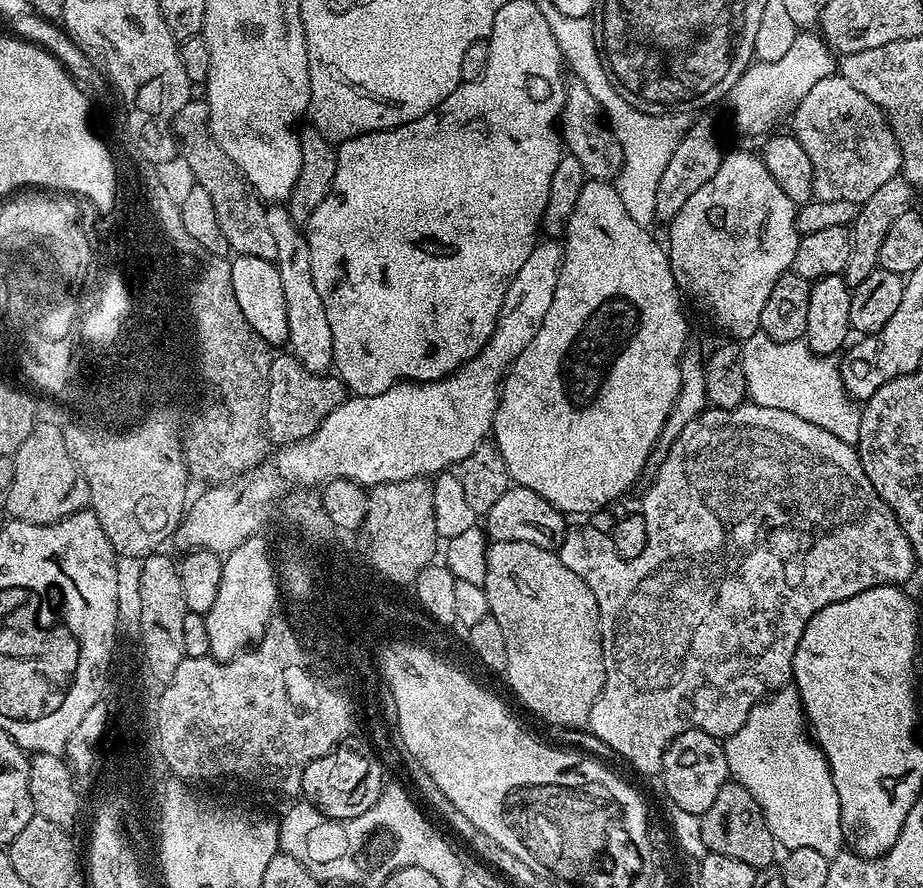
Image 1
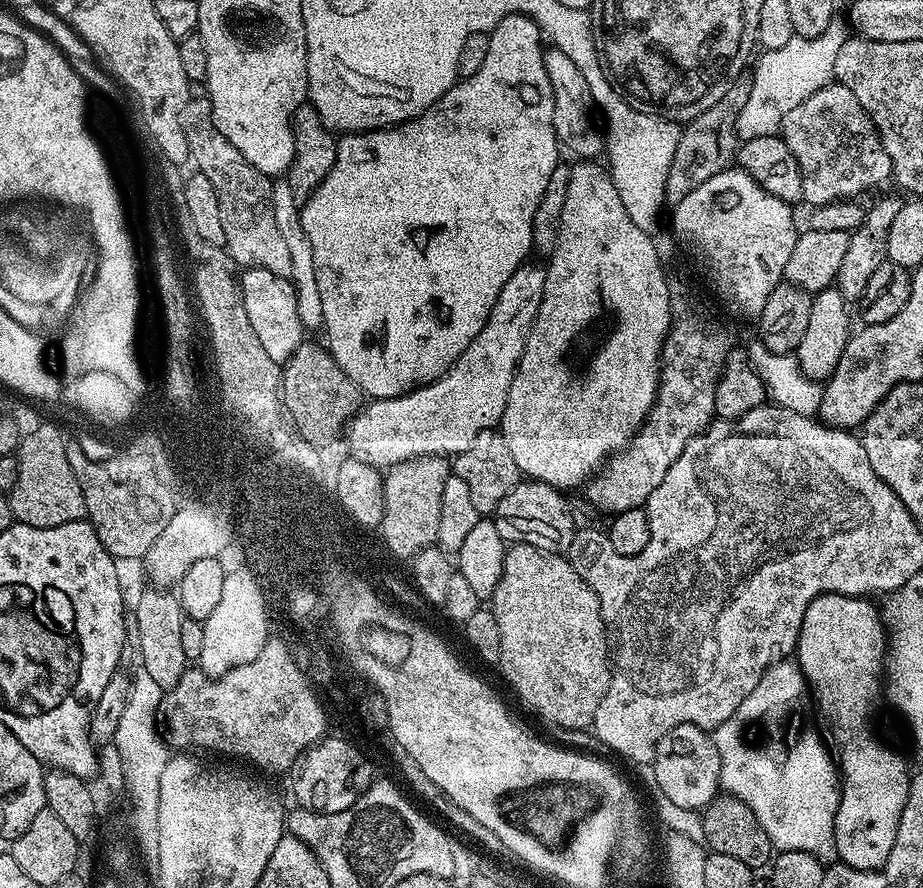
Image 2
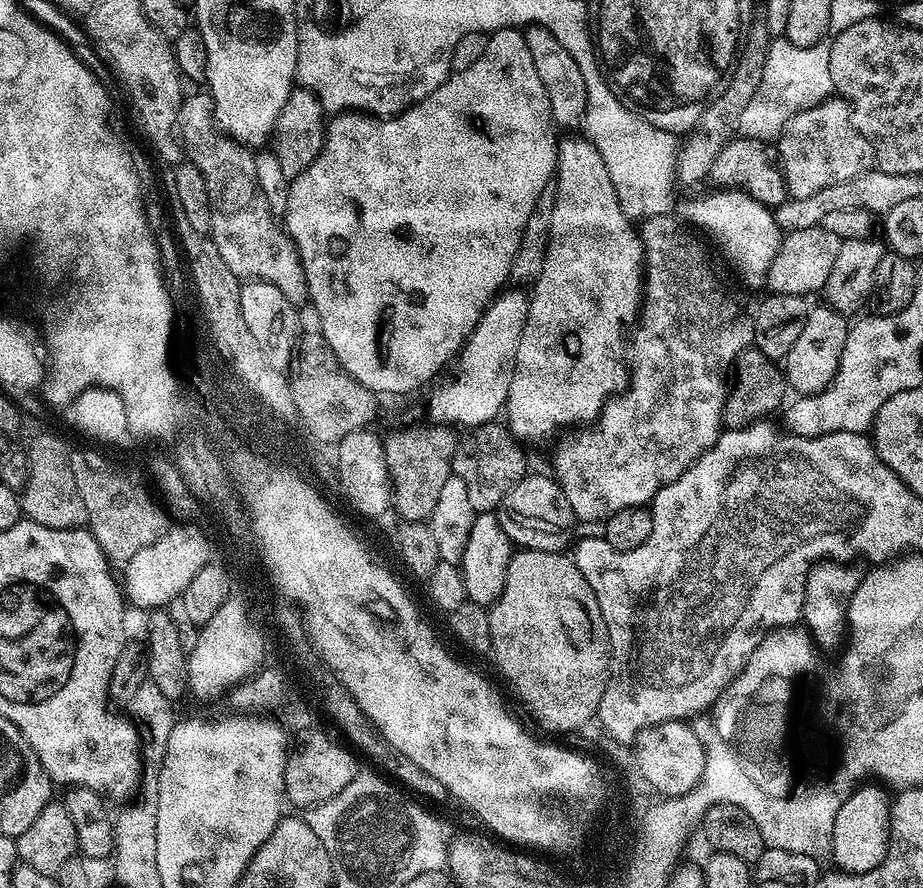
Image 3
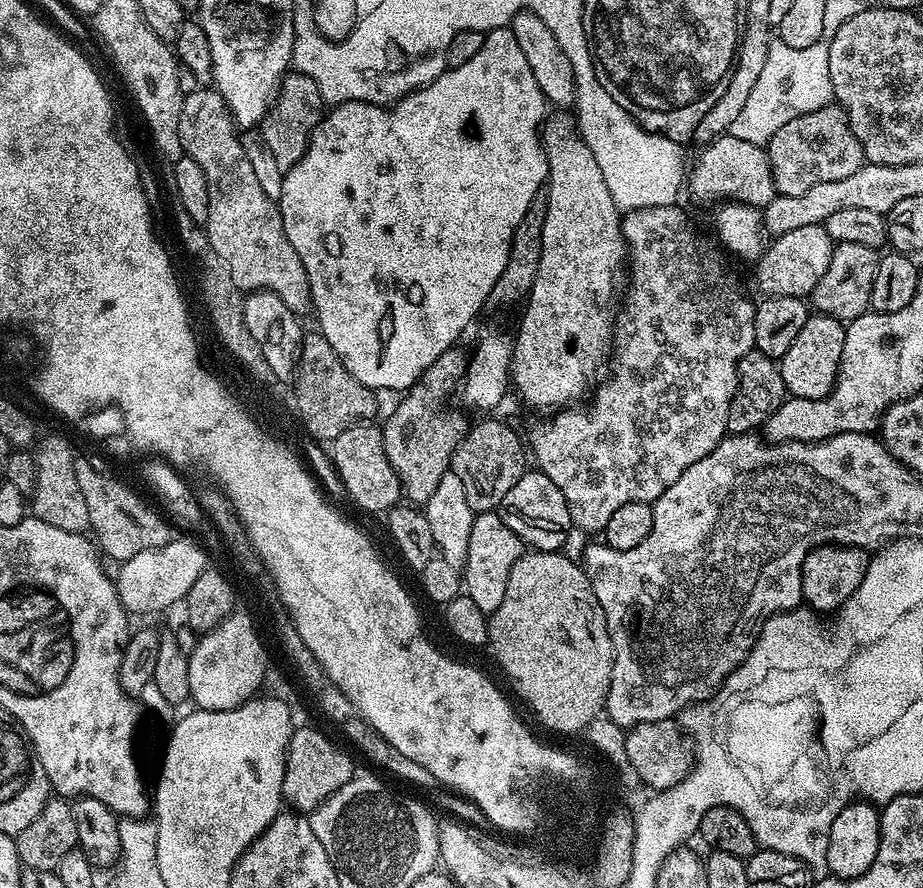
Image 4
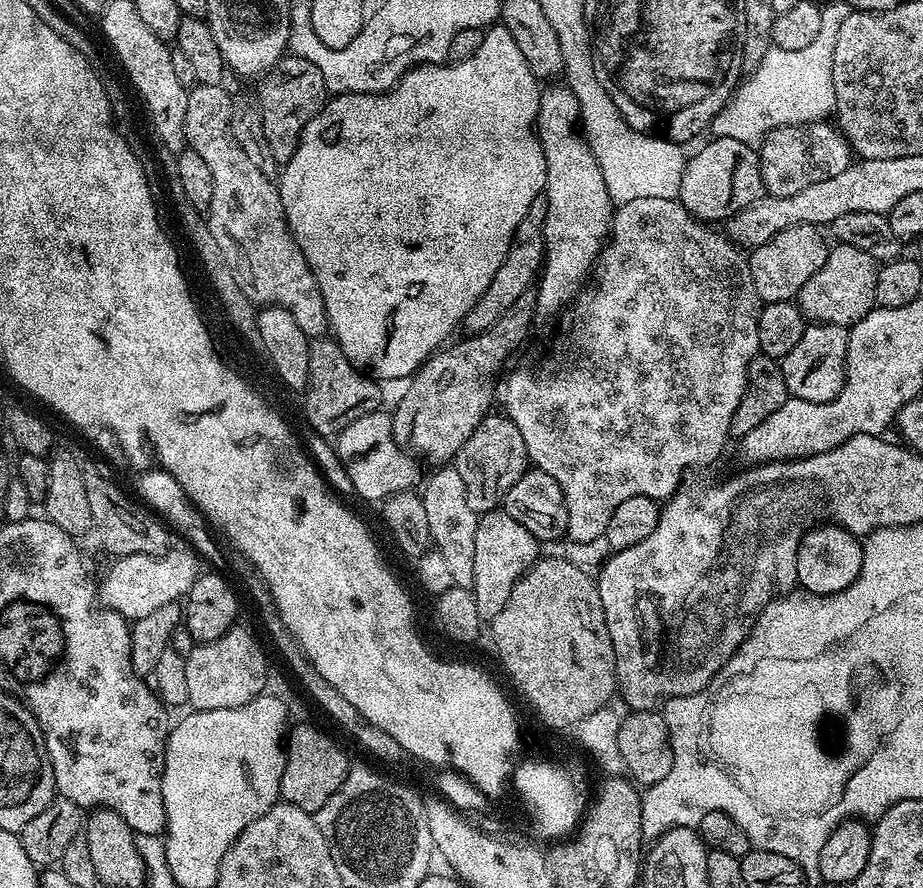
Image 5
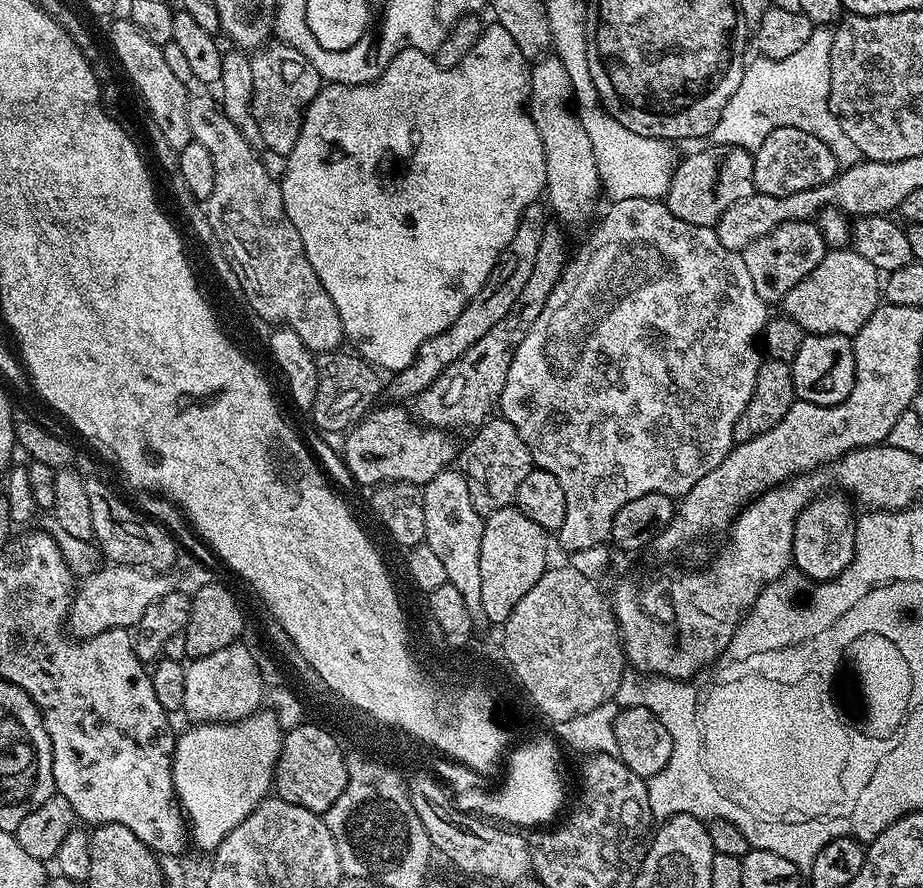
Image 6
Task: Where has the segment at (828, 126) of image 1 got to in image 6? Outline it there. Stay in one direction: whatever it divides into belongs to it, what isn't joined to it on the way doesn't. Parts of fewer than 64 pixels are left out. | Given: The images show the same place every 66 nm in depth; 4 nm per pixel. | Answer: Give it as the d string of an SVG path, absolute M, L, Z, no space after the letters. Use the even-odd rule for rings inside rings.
M782 126L771 132L754 153L752 161L756 192L771 196L798 194L798 190L810 190L829 184L838 175L836 155L830 146L814 138L814 134L806 134L806 130L794 130L790 126Z

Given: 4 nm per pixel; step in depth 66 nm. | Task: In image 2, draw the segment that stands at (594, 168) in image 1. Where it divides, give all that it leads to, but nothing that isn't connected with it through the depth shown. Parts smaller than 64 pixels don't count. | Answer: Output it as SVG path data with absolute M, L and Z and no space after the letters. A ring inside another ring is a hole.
M551 46L544 49L544 61L546 62L546 75L550 78L550 90L554 90L554 130L557 140L567 151L569 148L580 160L596 160L603 157L606 152L606 136L603 131L595 132L592 129L594 105L590 94L590 86L586 86L586 78L582 75L582 70L578 70L578 66L574 66L574 62L567 54L562 54L562 50Z

